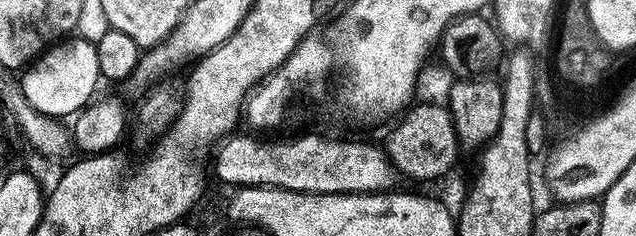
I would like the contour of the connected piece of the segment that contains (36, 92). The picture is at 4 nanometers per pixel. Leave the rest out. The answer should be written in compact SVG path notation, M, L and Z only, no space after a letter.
M66 38L47 48L20 76L24 98L40 110L40 114L55 118L70 118L81 112L95 99L98 82L97 50L93 43L83 38Z

